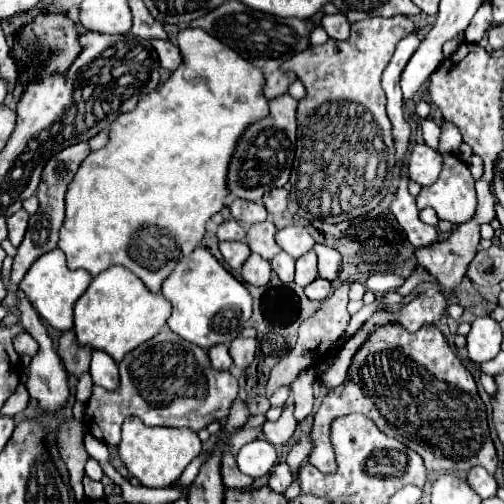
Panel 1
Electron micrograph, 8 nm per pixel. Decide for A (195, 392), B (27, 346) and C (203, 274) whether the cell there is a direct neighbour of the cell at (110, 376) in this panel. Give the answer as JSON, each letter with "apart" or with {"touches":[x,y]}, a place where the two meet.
{"A":{"touches":[123,358]},"B":"apart","C":{"touches":[170,304]}}

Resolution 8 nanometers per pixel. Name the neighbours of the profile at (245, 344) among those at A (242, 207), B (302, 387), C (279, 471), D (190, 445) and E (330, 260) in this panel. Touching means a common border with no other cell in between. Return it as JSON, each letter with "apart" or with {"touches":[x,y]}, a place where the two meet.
{"A":"apart","B":"apart","C":"apart","D":"apart","E":"apart"}

